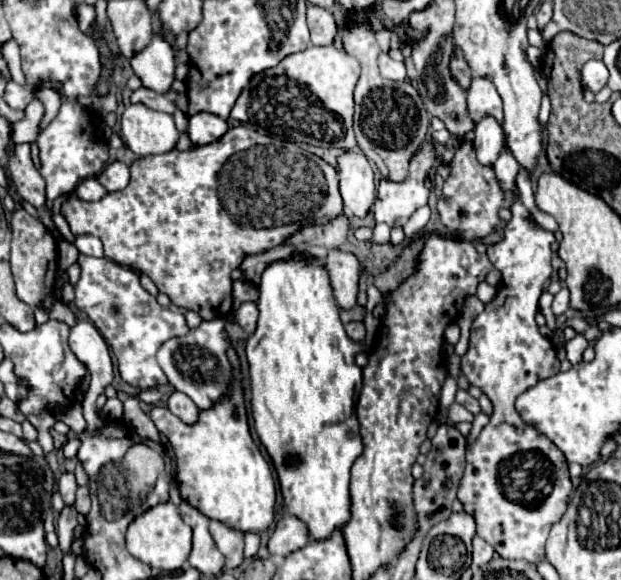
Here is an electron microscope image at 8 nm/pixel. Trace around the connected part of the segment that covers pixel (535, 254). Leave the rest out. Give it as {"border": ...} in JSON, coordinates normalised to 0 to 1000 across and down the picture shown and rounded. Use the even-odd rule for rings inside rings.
{"border":[[[836,340],[823,360],[826,374],[813,391],[813,412],[784,429],[784,443],[797,464],[807,464],[807,495],[791,522],[781,526],[778,540],[771,540],[758,560],[755,602],[742,616],[742,643],[755,653],[758,664],[771,667],[787,691],[794,695],[794,712],[787,729],[771,747],[768,760],[752,774],[752,802],[746,826],[739,833],[739,864],[749,881],[768,902],[768,922],[794,940],[794,947],[813,964],[845,964],[852,971],[868,971],[878,964],[878,933],[890,902],[897,902],[916,864],[919,826],[913,812],[913,795],[907,781],[887,767],[887,760],[865,747],[855,733],[845,733],[829,709],[829,688],[862,667],[868,657],[884,653],[900,643],[900,619],[894,616],[894,595],[884,581],[868,574],[868,560],[862,543],[868,536],[868,512],[890,471],[887,464],[887,419],[890,402],[871,391],[862,391],[852,381],[852,364],[842,357]]]}

